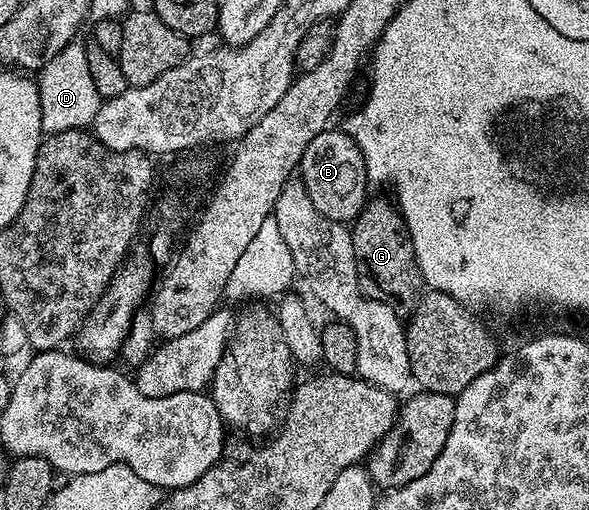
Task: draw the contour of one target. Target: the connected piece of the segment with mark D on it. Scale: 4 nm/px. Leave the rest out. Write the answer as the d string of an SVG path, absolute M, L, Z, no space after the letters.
M84 42L69 43L42 67L37 77L40 93L41 130L48 136L57 132L82 130L92 126L103 98L95 89L89 73L87 48Z

